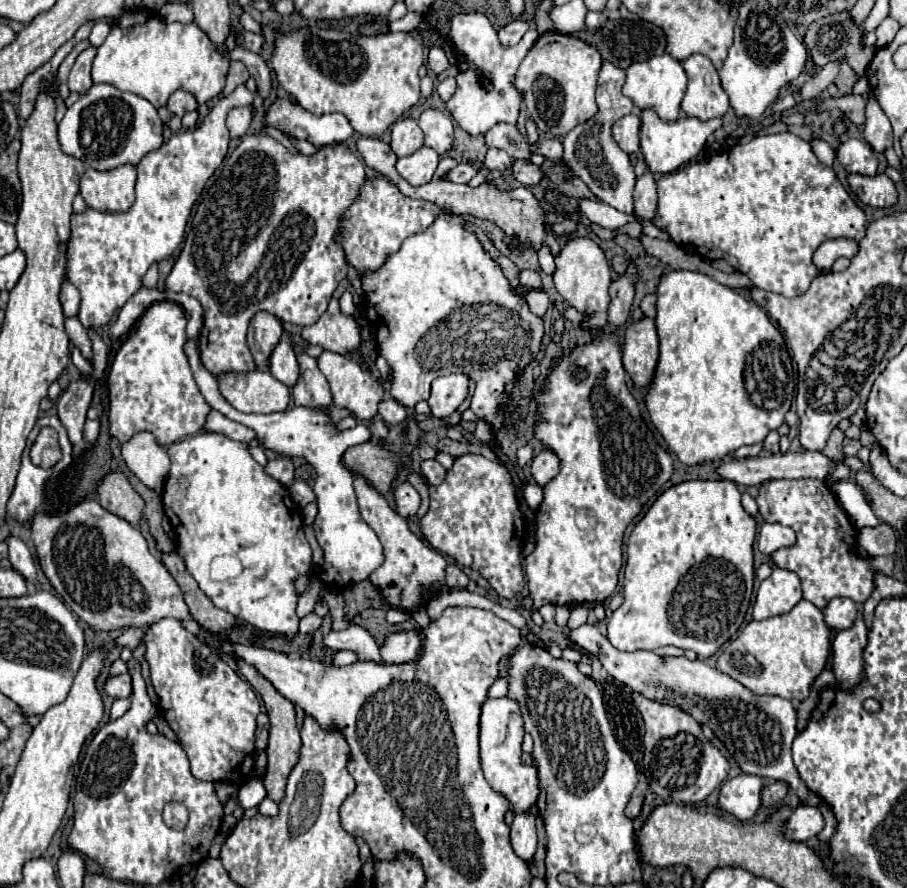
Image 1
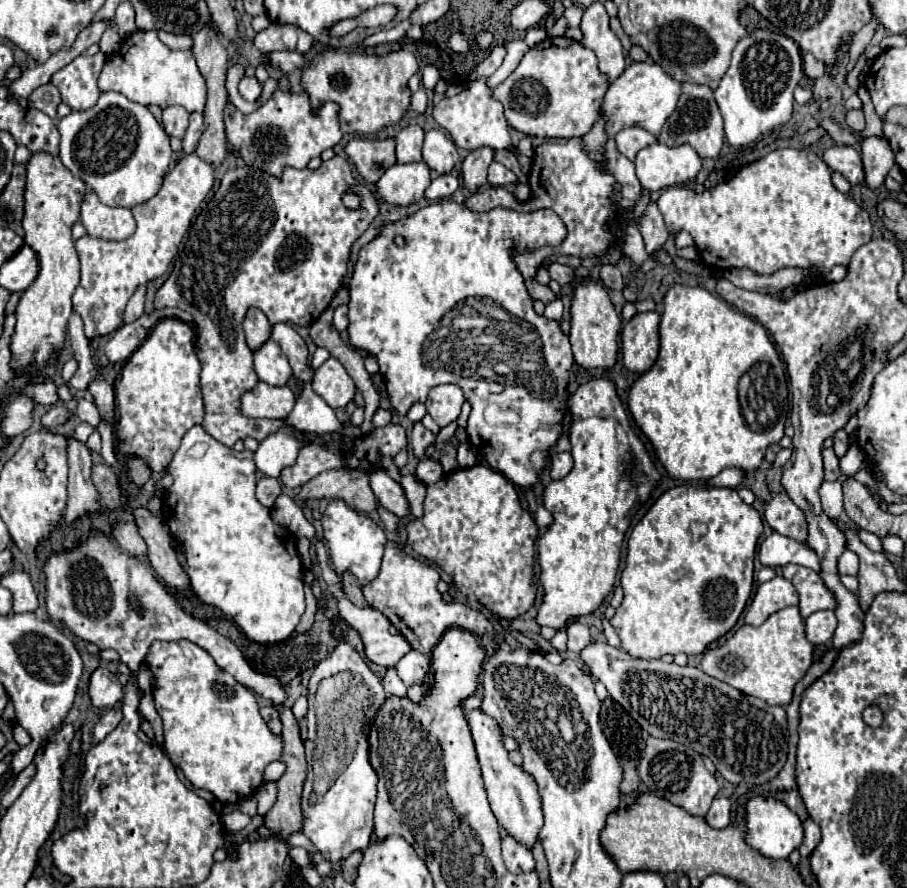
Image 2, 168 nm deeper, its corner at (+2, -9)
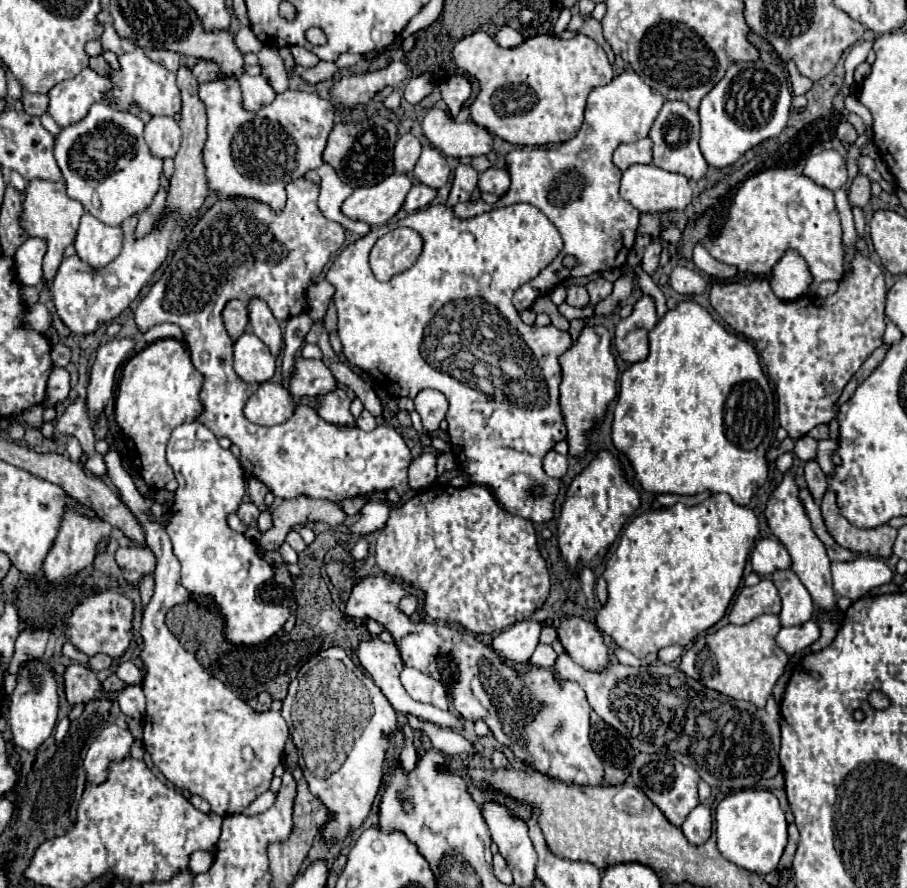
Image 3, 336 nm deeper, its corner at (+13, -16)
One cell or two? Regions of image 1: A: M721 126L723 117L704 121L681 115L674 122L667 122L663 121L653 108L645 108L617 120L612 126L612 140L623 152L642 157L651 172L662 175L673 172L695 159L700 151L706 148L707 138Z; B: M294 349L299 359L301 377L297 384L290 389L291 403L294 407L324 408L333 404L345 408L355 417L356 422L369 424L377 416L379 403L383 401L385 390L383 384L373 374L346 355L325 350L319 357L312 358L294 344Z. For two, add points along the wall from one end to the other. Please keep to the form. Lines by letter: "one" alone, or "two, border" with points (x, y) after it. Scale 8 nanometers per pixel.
A: two, border (637, 112), (639, 121), (639, 154)
B: two, border (316, 358), (317, 367), (326, 379), (334, 403)

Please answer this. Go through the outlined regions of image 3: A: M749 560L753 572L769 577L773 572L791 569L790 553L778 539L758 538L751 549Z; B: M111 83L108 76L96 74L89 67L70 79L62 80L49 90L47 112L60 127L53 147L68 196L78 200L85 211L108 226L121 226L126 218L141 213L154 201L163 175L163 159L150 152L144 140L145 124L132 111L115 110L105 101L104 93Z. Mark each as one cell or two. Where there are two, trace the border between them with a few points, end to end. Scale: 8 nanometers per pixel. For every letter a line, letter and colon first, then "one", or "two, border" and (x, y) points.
A: one
B: two, border (104, 101), (95, 102), (78, 121), (60, 128)

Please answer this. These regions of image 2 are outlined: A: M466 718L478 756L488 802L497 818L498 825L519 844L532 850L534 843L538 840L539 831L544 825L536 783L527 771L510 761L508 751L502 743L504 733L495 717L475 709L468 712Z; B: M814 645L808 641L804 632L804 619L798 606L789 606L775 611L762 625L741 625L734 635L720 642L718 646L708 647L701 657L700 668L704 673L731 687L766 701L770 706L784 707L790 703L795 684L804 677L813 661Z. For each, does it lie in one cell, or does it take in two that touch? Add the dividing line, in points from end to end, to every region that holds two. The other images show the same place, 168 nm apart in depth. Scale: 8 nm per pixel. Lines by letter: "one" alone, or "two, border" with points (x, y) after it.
A: one
B: one

